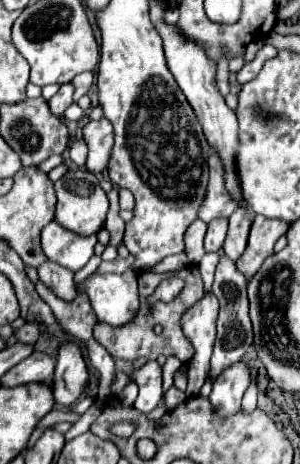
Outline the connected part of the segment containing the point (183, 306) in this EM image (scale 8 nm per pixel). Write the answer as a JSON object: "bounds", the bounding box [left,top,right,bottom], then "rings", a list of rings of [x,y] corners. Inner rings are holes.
{"bounds":[94,267,204,363],"rings":[[[186,267],[186,269],[182,269],[182,271],[174,273],[174,275],[186,283],[184,289],[178,293],[178,297],[176,297],[174,301],[170,301],[170,303],[158,301],[158,303],[154,305],[154,309],[148,313],[146,297],[152,295],[152,293],[156,291],[156,287],[158,287],[164,279],[168,279],[168,277],[172,277],[172,275],[168,275],[168,273],[162,273],[162,275],[160,275],[160,273],[150,273],[150,271],[148,271],[148,273],[140,273],[140,275],[138,275],[140,309],[138,309],[136,317],[132,319],[132,323],[126,323],[126,325],[122,325],[122,327],[112,327],[112,325],[108,325],[108,323],[96,323],[96,325],[94,325],[94,339],[96,339],[98,343],[102,343],[112,357],[118,357],[118,359],[140,359],[140,357],[144,357],[144,359],[156,359],[158,355],[166,355],[166,357],[178,357],[178,359],[182,359],[184,363],[192,359],[194,347],[192,347],[192,343],[184,337],[184,331],[182,331],[182,327],[180,327],[180,319],[182,319],[182,315],[184,315],[192,305],[196,305],[196,303],[204,297],[204,283],[202,283],[200,271],[198,271],[196,267]],[[154,325],[160,325],[160,327],[162,327],[162,333],[160,333],[160,335],[154,333],[154,329],[152,329]]]}

